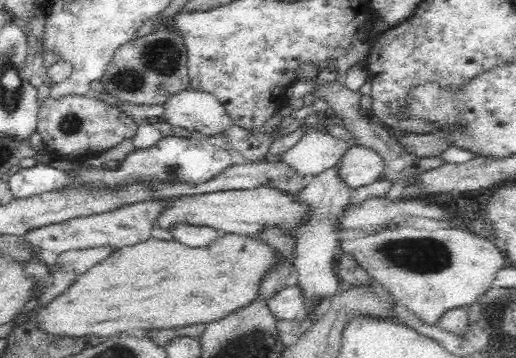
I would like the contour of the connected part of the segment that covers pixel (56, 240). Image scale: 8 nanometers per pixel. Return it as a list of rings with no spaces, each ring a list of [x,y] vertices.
[[[156,201],[141,202],[126,205],[110,212],[70,218],[62,222],[32,228],[20,235],[33,250],[50,250],[56,254],[62,254],[69,250],[86,250],[103,246],[122,248],[144,242],[150,238],[152,229],[150,218],[154,218],[154,214],[158,214]]]

